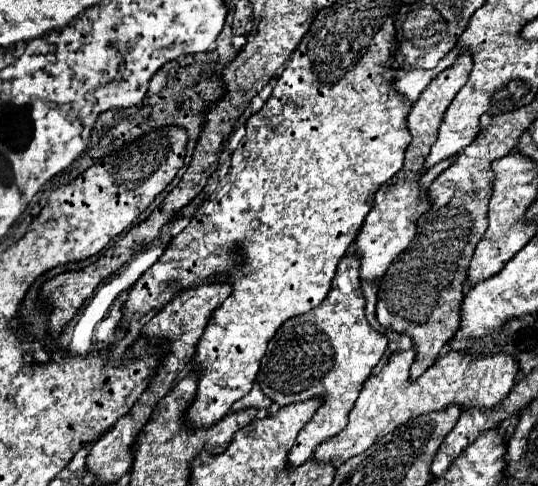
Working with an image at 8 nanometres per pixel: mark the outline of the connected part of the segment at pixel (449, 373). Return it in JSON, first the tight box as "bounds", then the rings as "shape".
{"bounds":[313,347,519,465],"shape":[[[413,347],[407,351],[393,353],[389,357],[387,365],[377,375],[371,375],[365,381],[363,391],[361,391],[355,407],[349,413],[347,427],[339,435],[323,441],[315,449],[313,457],[317,461],[331,461],[335,465],[341,465],[343,461],[351,459],[353,455],[369,449],[373,443],[377,443],[381,437],[391,433],[395,427],[407,423],[409,419],[429,413],[429,411],[443,409],[451,403],[461,405],[463,409],[477,407],[477,405],[495,407],[503,397],[507,397],[507,393],[515,385],[517,373],[519,373],[517,361],[507,353],[477,357],[471,351],[447,351],[419,379],[411,381],[409,369],[411,369],[413,361],[415,361]]]}

